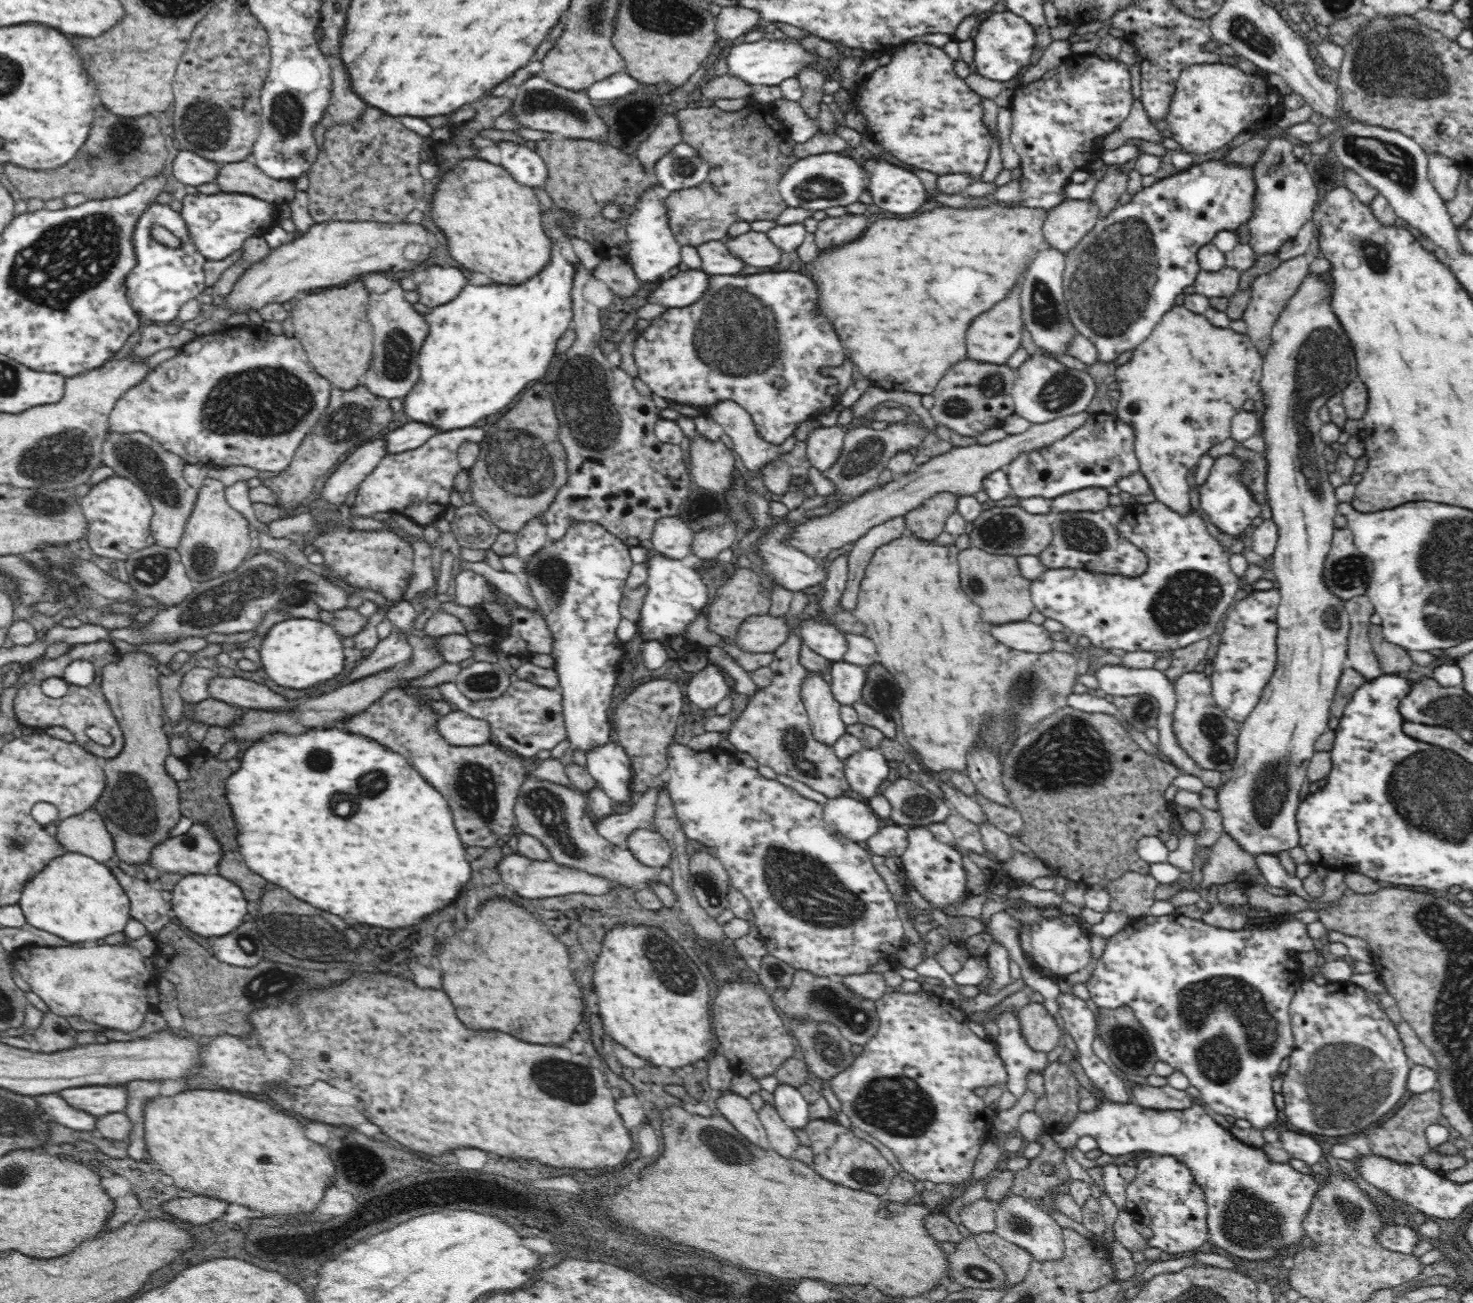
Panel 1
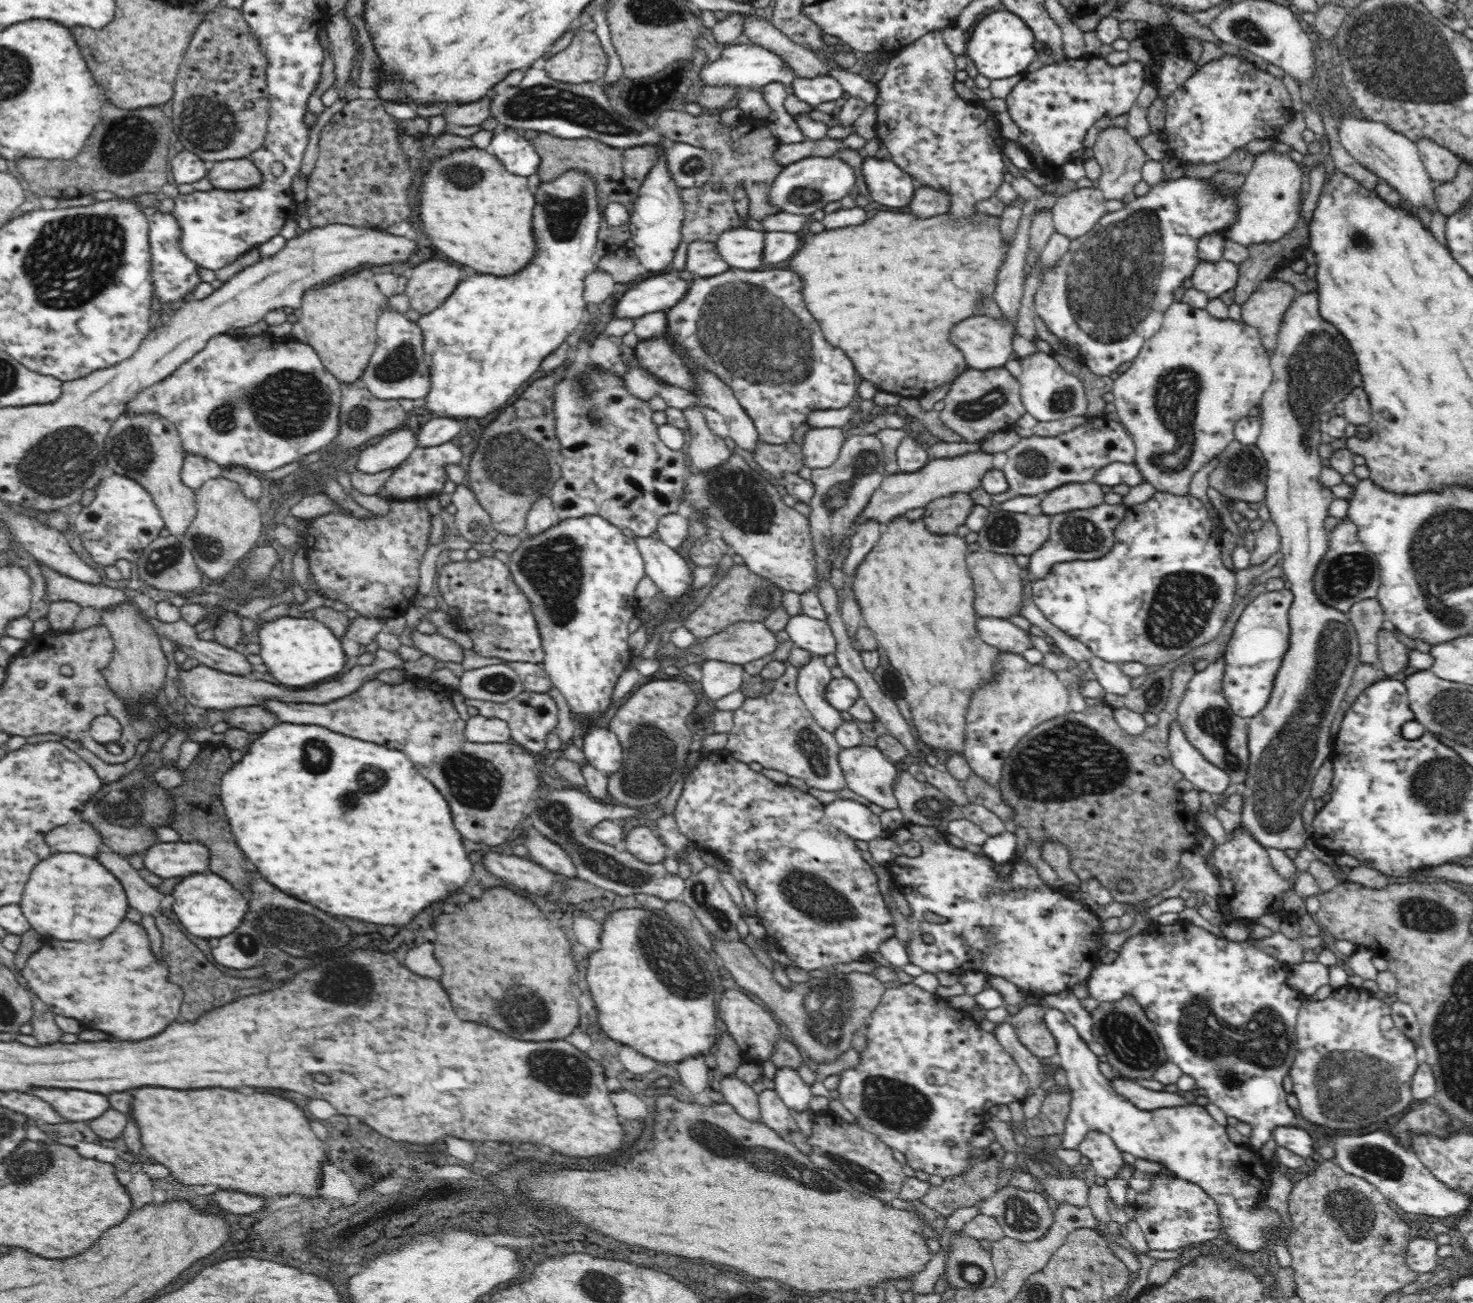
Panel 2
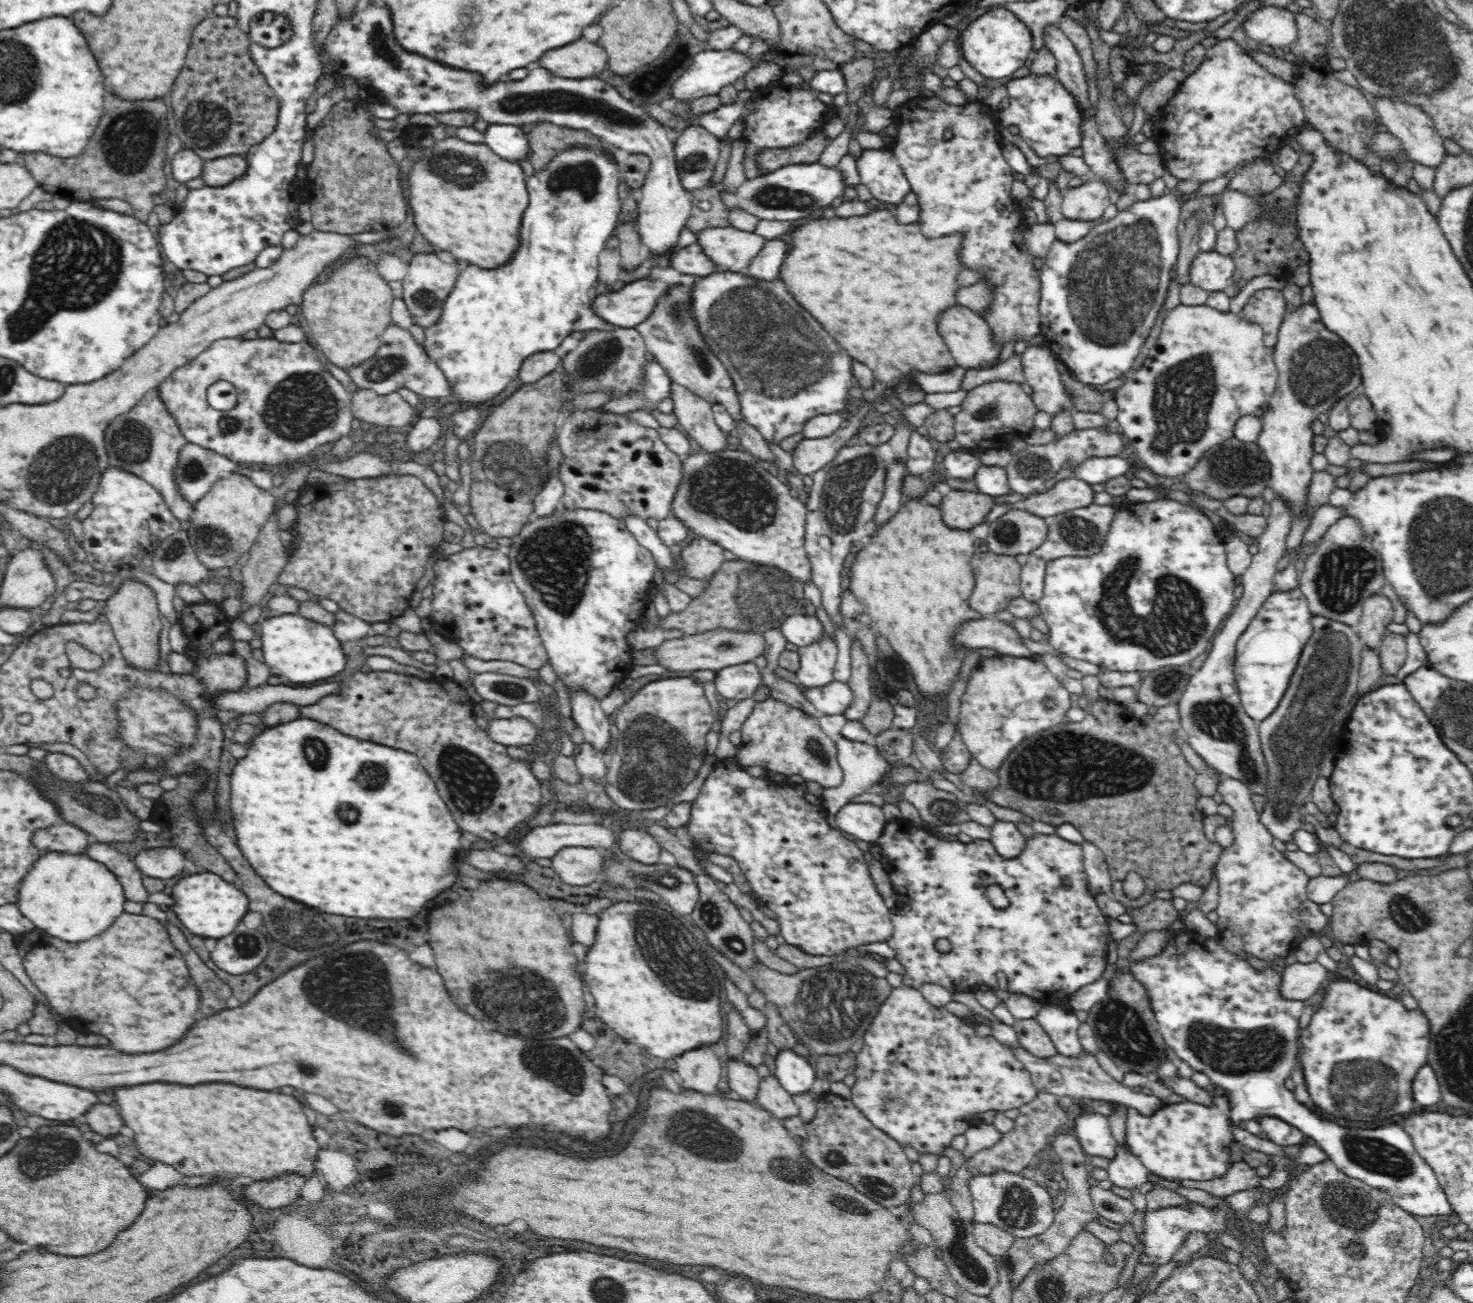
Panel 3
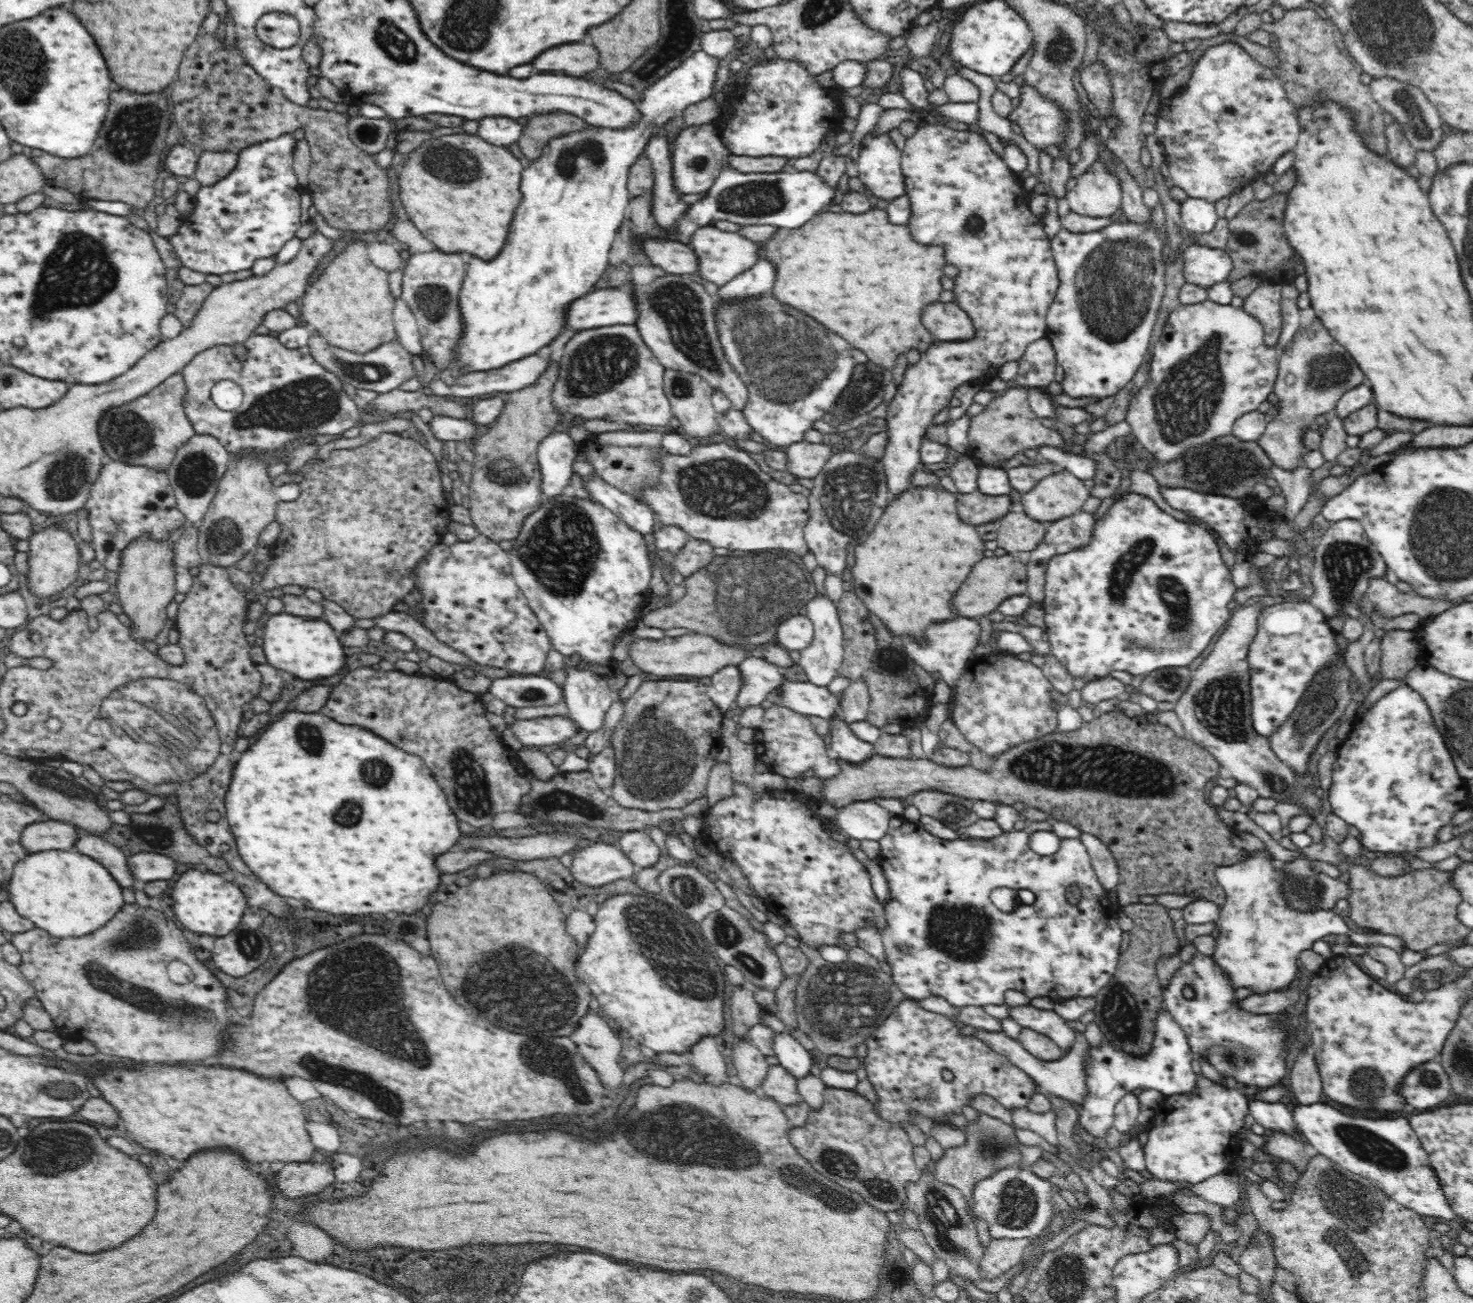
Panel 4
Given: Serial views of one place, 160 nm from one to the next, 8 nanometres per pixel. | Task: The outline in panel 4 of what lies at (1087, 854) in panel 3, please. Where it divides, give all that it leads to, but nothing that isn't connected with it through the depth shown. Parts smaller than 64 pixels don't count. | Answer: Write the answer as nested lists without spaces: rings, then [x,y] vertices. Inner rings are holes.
[[[1083,832],[1079,839],[1087,848],[1092,868],[1096,875],[1098,875],[1098,882],[1107,891],[1114,890],[1118,884],[1119,874],[1118,865],[1110,849],[1092,833]]]

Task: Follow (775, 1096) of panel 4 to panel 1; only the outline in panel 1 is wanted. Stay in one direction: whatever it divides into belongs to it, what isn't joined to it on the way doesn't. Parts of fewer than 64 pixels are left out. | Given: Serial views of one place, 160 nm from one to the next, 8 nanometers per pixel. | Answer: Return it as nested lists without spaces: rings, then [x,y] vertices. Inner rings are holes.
[[[764,1103],[758,1112],[758,1118],[762,1121],[772,1150],[786,1158],[792,1158],[792,1154],[800,1145],[800,1139],[796,1136],[795,1130],[784,1123],[776,1107]]]

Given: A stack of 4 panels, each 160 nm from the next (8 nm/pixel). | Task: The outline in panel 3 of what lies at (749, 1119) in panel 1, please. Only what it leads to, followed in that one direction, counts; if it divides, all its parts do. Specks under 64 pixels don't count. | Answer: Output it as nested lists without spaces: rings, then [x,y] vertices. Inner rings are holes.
[[[742,1058],[727,1062],[729,1087],[738,1099],[754,1102],[761,1081],[756,1067],[747,1064]]]

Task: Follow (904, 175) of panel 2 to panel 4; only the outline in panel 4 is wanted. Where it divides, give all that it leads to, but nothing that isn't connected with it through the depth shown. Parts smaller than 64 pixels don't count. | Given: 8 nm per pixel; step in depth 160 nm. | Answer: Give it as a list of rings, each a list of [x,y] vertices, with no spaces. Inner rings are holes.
[[[888,132],[880,134],[880,136],[869,133],[862,138],[859,157],[856,161],[859,171],[858,176],[874,196],[894,200],[894,198],[898,198],[906,192],[900,158],[902,158],[902,151],[896,147]]]

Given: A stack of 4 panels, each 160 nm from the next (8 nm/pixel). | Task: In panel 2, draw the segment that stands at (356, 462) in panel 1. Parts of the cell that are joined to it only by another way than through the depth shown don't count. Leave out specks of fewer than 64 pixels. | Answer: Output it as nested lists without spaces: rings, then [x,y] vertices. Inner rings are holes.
[[[401,427],[387,436],[384,435],[379,443],[362,450],[356,458],[357,470],[368,474],[388,470],[390,467],[398,466],[408,454],[412,454],[412,450],[418,447],[416,433]]]

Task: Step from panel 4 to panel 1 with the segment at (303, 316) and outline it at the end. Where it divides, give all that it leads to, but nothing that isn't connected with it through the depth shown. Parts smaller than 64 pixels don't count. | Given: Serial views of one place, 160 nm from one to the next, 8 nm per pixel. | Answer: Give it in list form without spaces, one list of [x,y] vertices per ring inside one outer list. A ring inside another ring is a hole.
[[[362,281],[353,284],[354,286],[346,288],[323,290],[310,296],[302,294],[302,300],[298,300],[296,308],[290,312],[298,340],[302,342],[314,370],[322,374],[333,388],[340,390],[352,390],[361,384],[362,376],[369,366],[366,356],[370,356],[372,352],[370,346],[366,346],[366,288]]]

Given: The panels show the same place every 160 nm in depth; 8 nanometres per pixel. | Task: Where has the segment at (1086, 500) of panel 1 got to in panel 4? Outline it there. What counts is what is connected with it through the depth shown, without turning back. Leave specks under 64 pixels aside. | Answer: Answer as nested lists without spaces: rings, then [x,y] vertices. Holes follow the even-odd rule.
[[[1062,470],[1038,481],[1028,493],[1021,493],[1020,506],[1030,518],[1048,524],[1078,513],[1090,496],[1083,480]]]

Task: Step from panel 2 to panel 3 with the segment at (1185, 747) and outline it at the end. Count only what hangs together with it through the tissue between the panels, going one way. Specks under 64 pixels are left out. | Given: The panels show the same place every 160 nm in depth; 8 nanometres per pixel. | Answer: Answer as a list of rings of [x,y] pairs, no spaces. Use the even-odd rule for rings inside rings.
[[[1218,773],[1215,792],[1220,792],[1223,802],[1232,807],[1230,828],[1235,836],[1234,842],[1222,850],[1222,856],[1214,868],[1219,890],[1219,901],[1215,910],[1218,914],[1215,939],[1226,950],[1241,954],[1241,958],[1260,958],[1264,962],[1278,962],[1289,953],[1294,953],[1304,939],[1315,941],[1314,935],[1326,928],[1326,918],[1329,916],[1320,911],[1319,904],[1308,899],[1306,888],[1309,876],[1272,845],[1274,837],[1267,832],[1266,826],[1259,822],[1260,812],[1254,807],[1250,797],[1252,793],[1246,784]]]

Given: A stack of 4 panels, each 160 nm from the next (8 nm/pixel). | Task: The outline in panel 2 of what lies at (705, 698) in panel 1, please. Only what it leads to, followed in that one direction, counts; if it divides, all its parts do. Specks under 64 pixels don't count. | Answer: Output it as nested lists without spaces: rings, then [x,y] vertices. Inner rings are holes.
[[[716,660],[703,661],[700,666],[700,684],[710,702],[720,700],[736,690],[740,690],[744,678],[744,666]]]

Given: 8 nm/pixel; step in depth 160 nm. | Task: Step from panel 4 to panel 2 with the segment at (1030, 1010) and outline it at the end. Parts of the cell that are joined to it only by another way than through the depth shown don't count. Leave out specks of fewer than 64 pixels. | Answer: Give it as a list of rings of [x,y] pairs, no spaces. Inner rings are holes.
[[[1046,1006],[1044,1010],[1046,1027],[1053,1032],[1054,1039],[1057,1040],[1057,1054],[1062,1059],[1060,1066],[1066,1071],[1070,1093],[1073,1095],[1070,1114],[1067,1116],[1065,1130],[1062,1132],[1062,1147],[1068,1150],[1078,1150],[1083,1138],[1090,1132],[1107,1134],[1114,1141],[1118,1151],[1130,1153],[1136,1159],[1160,1163],[1171,1173],[1177,1174],[1178,1178],[1184,1178],[1188,1182],[1202,1187],[1204,1192],[1209,1194],[1218,1205],[1219,1224],[1224,1226],[1228,1240],[1237,1248],[1256,1252],[1264,1244],[1269,1244],[1266,1242],[1266,1234],[1272,1230],[1280,1230],[1282,1220],[1270,1208],[1260,1208],[1260,1206],[1252,1208],[1256,1204],[1256,1198],[1258,1198],[1258,1204],[1264,1204],[1264,1200],[1266,1200],[1264,1196],[1270,1186],[1271,1166],[1260,1164],[1258,1151],[1246,1152],[1246,1148],[1232,1144],[1226,1136],[1226,1130],[1202,1106],[1174,1106],[1174,1108],[1157,1108],[1148,1111],[1142,1110],[1128,1099],[1124,1099],[1114,1091],[1110,1081],[1100,1072],[1098,1064],[1101,1059],[1089,1050],[1087,1043],[1080,1038],[1077,1029],[1066,1019],[1066,1015],[1050,1006]]]

